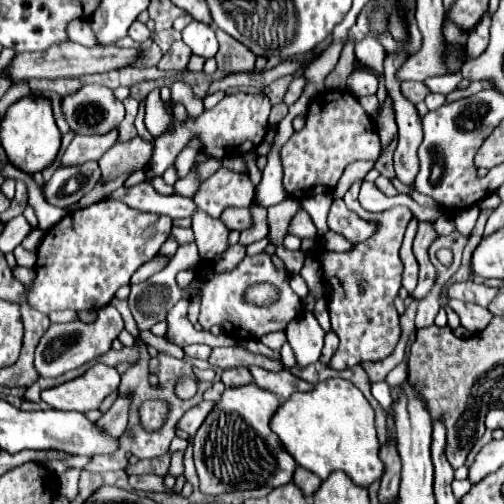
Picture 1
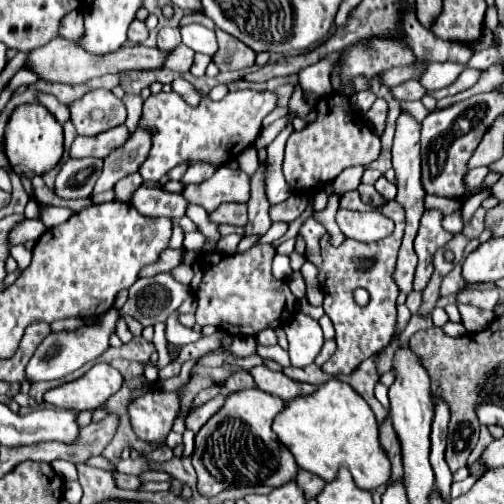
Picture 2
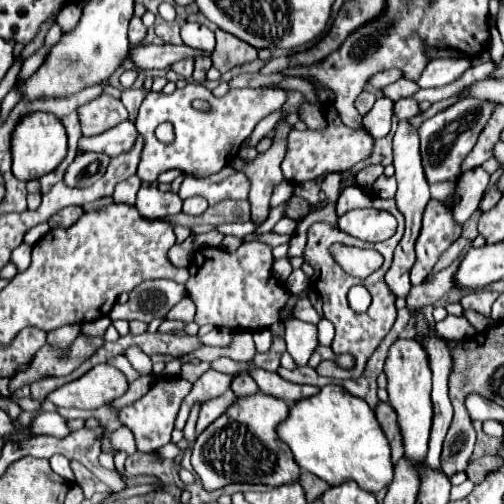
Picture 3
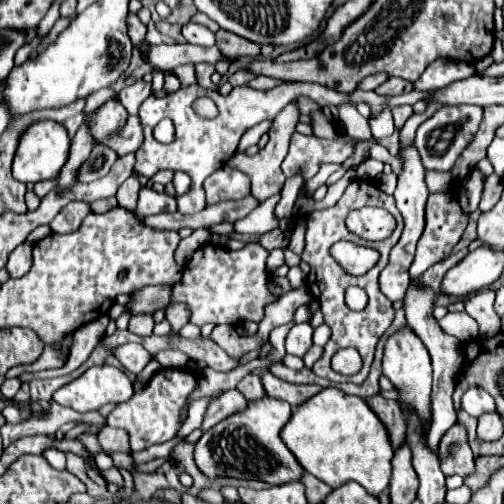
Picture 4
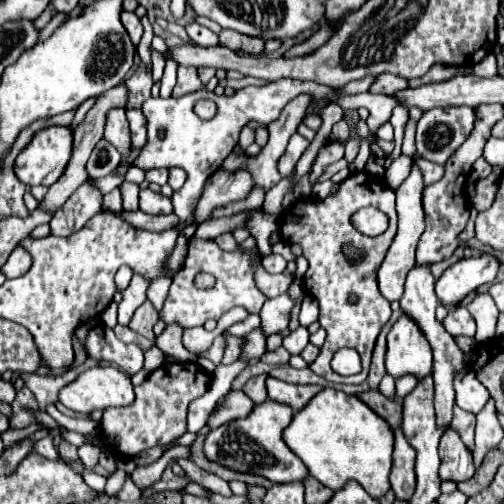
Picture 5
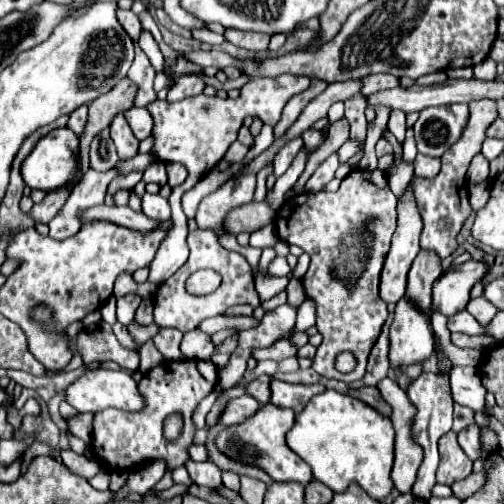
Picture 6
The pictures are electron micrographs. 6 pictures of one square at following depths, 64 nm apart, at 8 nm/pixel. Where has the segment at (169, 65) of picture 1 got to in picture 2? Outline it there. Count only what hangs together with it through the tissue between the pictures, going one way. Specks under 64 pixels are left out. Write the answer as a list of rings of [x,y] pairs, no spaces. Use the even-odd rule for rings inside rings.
[[[178,44],[174,50],[168,52],[162,68],[176,70],[176,72],[188,72],[192,66],[192,58],[194,58],[194,50],[190,50],[184,44]]]

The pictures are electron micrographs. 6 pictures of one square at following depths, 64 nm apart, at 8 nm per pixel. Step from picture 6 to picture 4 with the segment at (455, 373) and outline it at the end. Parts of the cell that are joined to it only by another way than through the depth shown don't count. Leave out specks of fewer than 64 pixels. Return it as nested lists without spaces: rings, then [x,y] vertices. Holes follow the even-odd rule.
[[[472,386],[466,390],[466,394],[462,396],[462,410],[474,418],[480,418],[486,412],[498,412],[494,398],[478,386]]]

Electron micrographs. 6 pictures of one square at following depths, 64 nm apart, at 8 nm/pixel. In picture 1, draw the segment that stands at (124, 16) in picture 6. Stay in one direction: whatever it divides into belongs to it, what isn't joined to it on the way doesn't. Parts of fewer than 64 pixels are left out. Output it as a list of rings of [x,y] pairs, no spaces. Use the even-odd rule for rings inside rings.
[[[134,22],[132,26],[130,26],[130,30],[128,30],[128,36],[134,40],[134,42],[146,42],[148,38],[150,38],[150,30],[146,28],[146,24],[142,24],[142,22]]]

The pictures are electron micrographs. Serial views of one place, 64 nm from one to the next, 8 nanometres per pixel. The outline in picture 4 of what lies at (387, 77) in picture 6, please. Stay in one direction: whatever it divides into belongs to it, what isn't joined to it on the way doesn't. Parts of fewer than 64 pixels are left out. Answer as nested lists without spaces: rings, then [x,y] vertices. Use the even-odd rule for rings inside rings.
[[[394,78],[384,82],[382,86],[376,88],[376,94],[382,94],[382,96],[398,96],[398,94],[404,94],[404,92],[412,92],[414,90],[414,84],[408,82],[408,80],[400,80],[400,78]]]

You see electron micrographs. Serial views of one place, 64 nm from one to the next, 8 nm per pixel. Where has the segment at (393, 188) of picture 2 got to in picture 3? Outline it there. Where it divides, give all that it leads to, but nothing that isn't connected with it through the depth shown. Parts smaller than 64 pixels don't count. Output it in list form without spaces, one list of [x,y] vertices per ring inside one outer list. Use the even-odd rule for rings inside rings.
[[[380,176],[372,185],[375,194],[384,199],[393,199],[397,191],[397,182],[394,176]]]

